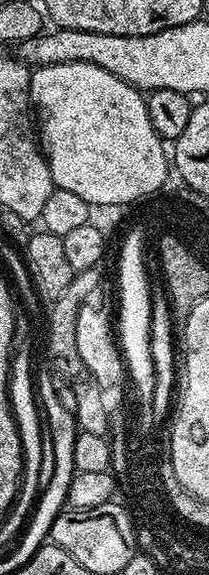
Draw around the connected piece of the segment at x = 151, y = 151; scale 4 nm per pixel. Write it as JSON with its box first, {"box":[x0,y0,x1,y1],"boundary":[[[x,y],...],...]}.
{"box":[31,63,169,205],"boundary":[[[58,63],[57,65],[45,65],[35,67],[31,73],[31,101],[34,114],[37,116],[37,135],[41,140],[41,150],[47,156],[47,164],[51,170],[51,180],[58,189],[69,189],[69,193],[77,193],[86,203],[131,205],[134,199],[143,199],[154,191],[163,187],[167,179],[167,167],[169,171],[169,151],[165,148],[165,140],[153,129],[153,121],[149,121],[149,109],[144,92],[138,87],[131,87],[121,77],[109,73],[92,63]]]}

